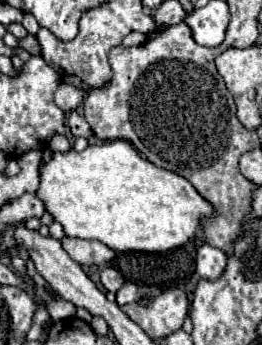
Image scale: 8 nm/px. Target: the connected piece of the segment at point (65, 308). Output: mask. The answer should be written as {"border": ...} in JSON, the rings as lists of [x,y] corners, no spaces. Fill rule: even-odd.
{"border":[[[54,299],[48,303],[48,313],[50,313],[52,321],[62,321],[62,319],[76,315],[76,305],[70,301],[64,301],[64,299]]]}

